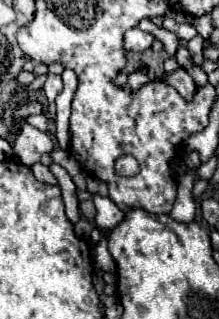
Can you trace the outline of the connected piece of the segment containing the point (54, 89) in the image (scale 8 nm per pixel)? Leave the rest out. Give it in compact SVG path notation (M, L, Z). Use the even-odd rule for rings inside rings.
M48 73L48 77L46 77L46 83L44 83L44 93L46 93L46 97L48 97L48 101L52 103L54 101L54 97L60 93L60 89L62 89L62 79L60 79L60 75L52 75L52 73Z

